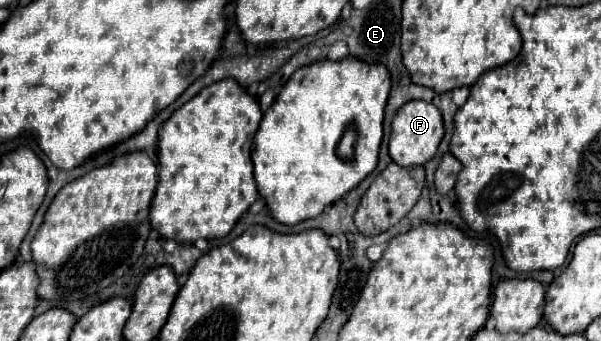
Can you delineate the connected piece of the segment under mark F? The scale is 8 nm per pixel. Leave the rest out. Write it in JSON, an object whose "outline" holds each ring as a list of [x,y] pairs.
{"outline":[[[415,100],[415,102],[407,102],[399,108],[399,112],[395,114],[393,122],[391,122],[391,138],[389,138],[389,156],[395,164],[407,168],[407,166],[423,166],[425,162],[429,162],[435,152],[437,146],[443,138],[443,118],[441,112],[433,106],[427,104],[423,100]]]}

